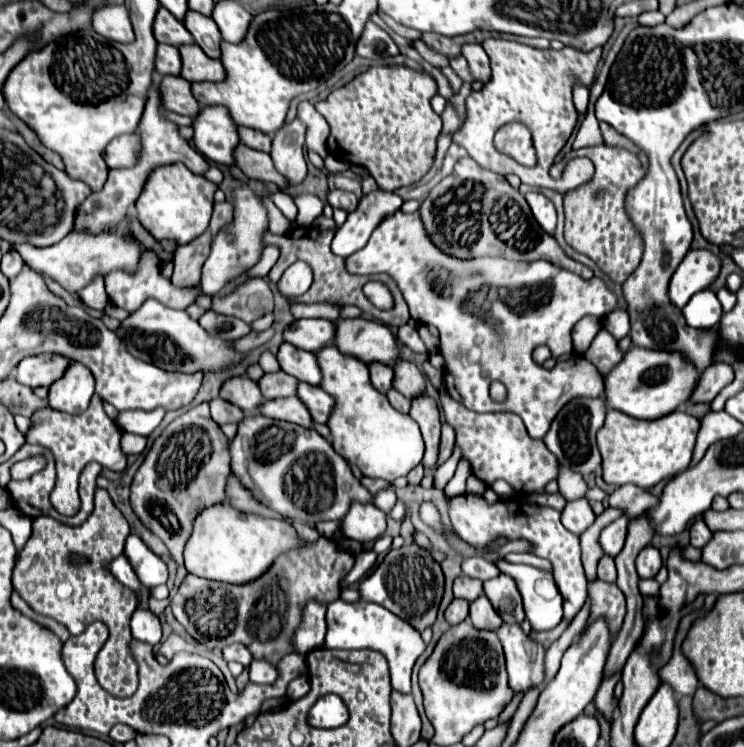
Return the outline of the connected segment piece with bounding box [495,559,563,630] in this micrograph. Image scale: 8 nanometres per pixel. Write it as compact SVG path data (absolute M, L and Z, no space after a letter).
M499 559L495 564L501 573L515 580L523 596L525 616L531 622L533 630L551 630L561 622L561 594L551 572L527 564L511 564L505 559Z

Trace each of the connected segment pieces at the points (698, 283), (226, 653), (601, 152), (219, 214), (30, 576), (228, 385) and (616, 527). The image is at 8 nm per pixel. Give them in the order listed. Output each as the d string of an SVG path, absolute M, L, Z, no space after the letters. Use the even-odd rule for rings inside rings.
M691 248L671 278L669 298L673 300L675 306L683 308L695 292L705 290L711 282L715 282L719 270L721 258L715 252L707 248L701 250Z
M229 644L229 646L225 646L225 648L223 648L223 658L225 658L227 662L231 662L231 660L241 662L243 666L249 666L251 660L253 660L251 652L249 652L243 644Z
M593 146L593 148L571 150L569 154L565 154L561 162L553 164L551 176L561 178L565 164L575 156L587 156L595 164L595 174L587 184L563 194L565 242L573 250L589 256L613 282L623 284L623 280L637 268L641 260L641 246L643 246L641 234L637 232L637 228L633 228L623 208L625 192L645 176L645 168L641 166L639 158L629 150L611 148L611 146Z
M229 202L215 204L213 216L211 216L211 224L209 224L211 234L213 232L219 232L221 228L225 228L225 224L229 224L229 216L233 216L233 206Z
M95 488L95 510L81 526L65 526L49 516L33 518L31 538L19 552L13 568L13 588L21 594L21 598L35 612L65 624L71 634L85 632L85 628L95 620L109 626L109 642L105 642L97 656L95 674L103 689L115 696L131 696L137 690L137 664L129 652L129 620L137 608L137 598L129 592L129 588L117 582L115 576L109 576L107 568L109 560L123 554L123 544L129 532L129 524L121 510L113 504L109 492ZM73 552L83 554L87 564L71 566L69 556Z
M235 376L235 378L225 380L225 382L221 384L219 396L221 396L223 400L229 400L231 404L239 406L243 412L257 410L257 408L263 404L263 396L261 396L261 392L259 392L257 382L253 382L253 380L247 378L247 376Z
M621 516L603 528L601 546L603 546L605 554L617 556L621 552L621 548L625 544L625 536L627 536L627 524L629 524L627 516Z

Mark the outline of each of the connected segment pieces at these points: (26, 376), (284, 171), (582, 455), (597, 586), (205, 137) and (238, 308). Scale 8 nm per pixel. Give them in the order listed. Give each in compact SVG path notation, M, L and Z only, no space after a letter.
M51 352L29 356L17 364L15 378L19 384L25 384L29 388L49 386L51 382L55 382L57 378L63 376L63 372L67 370L69 364L71 364L71 360L67 360L59 354L51 354Z
M297 118L291 124L283 126L273 138L271 146L273 164L291 186L303 182L307 174L303 146L305 146L305 126Z
M601 396L597 398L573 398L571 402L561 408L561 412L555 416L549 432L545 434L545 446L557 456L559 464L579 472L579 474L591 474L601 466L601 454L597 450L595 434L603 426L605 420L605 400Z
M593 580L593 582L587 584L587 596L591 600L591 612L589 612L587 624L589 624L589 620L597 620L597 616L605 616L605 620L609 620L609 628L613 628L613 638L615 638L615 634L621 630L621 624L623 624L623 618L625 618L625 612L627 612L625 594L617 588L617 584Z
M211 106L199 110L197 118L193 118L193 144L211 162L233 164L233 148L239 144L239 134L227 108Z
M247 278L243 284L239 284L225 296L215 294L211 298L211 310L237 316L243 322L251 324L253 320L273 310L273 294L263 278Z

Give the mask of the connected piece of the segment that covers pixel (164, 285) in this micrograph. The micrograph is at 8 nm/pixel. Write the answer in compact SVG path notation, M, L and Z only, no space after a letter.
M143 254L141 262L139 262L139 268L137 272L129 274L129 272L123 272L123 270L115 270L111 272L107 278L105 278L105 288L107 288L107 296L113 304L125 308L127 312L135 312L147 298L155 298L159 300L161 304L169 306L169 308L177 308L177 310L185 310L189 304L195 302L195 296L199 294L199 290L195 288L177 288L171 284L171 280L163 278L161 276L161 264L155 256L151 254Z

